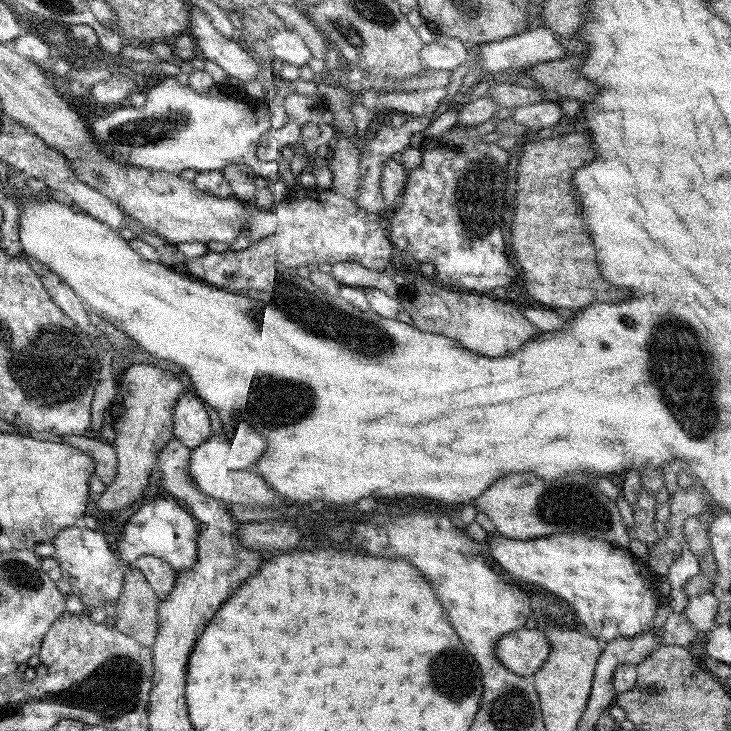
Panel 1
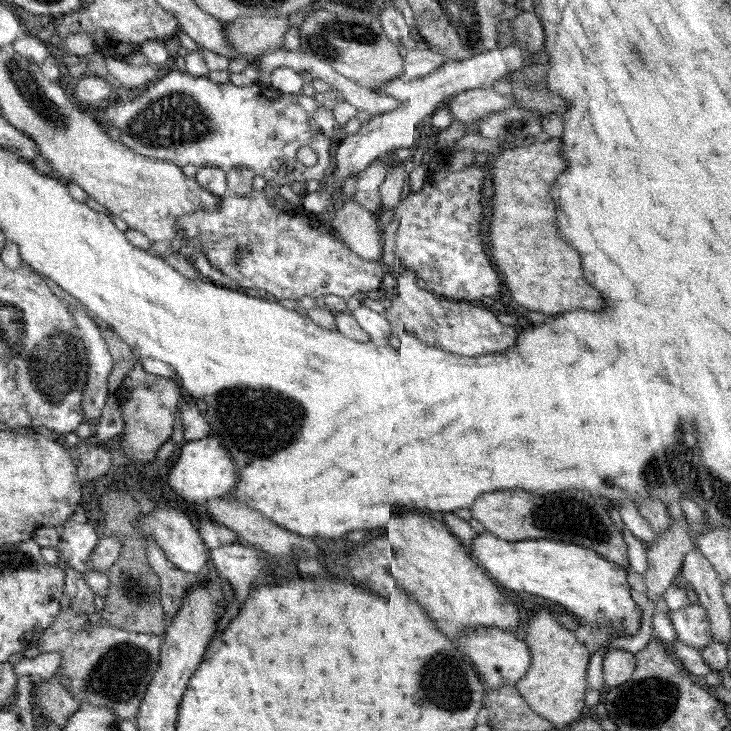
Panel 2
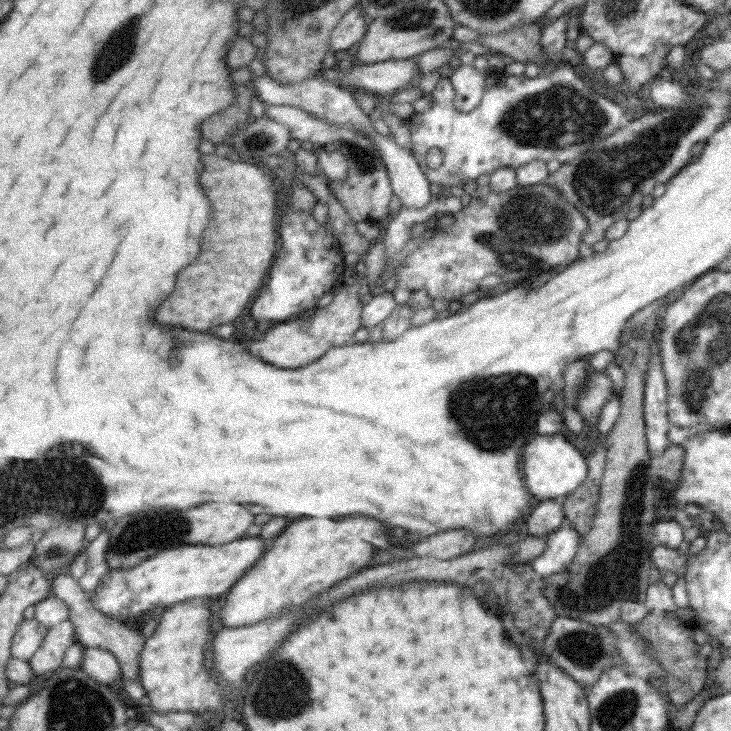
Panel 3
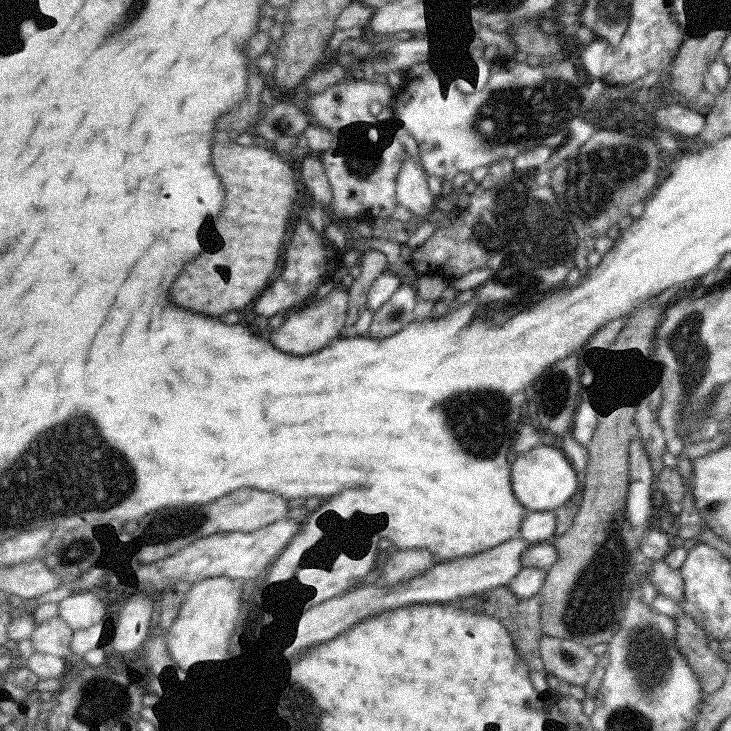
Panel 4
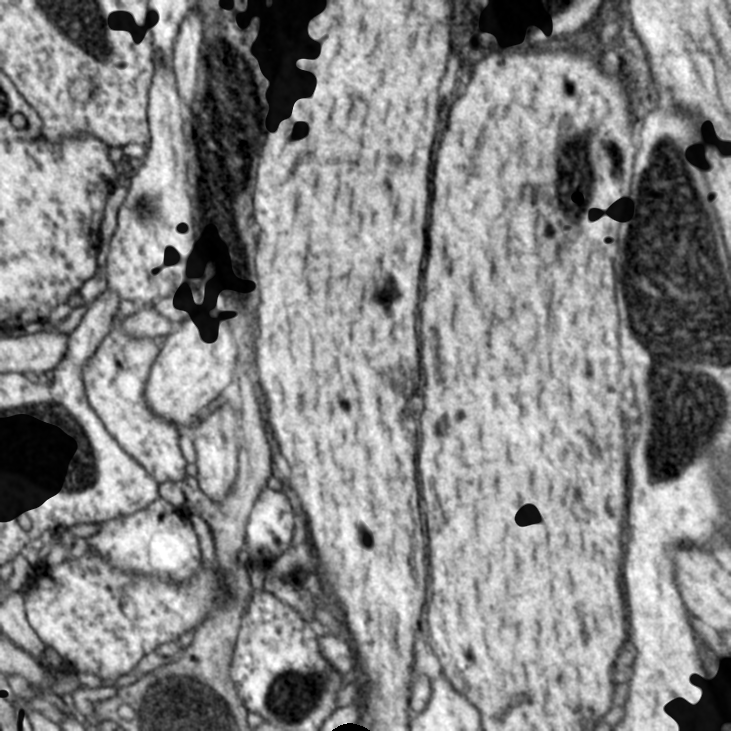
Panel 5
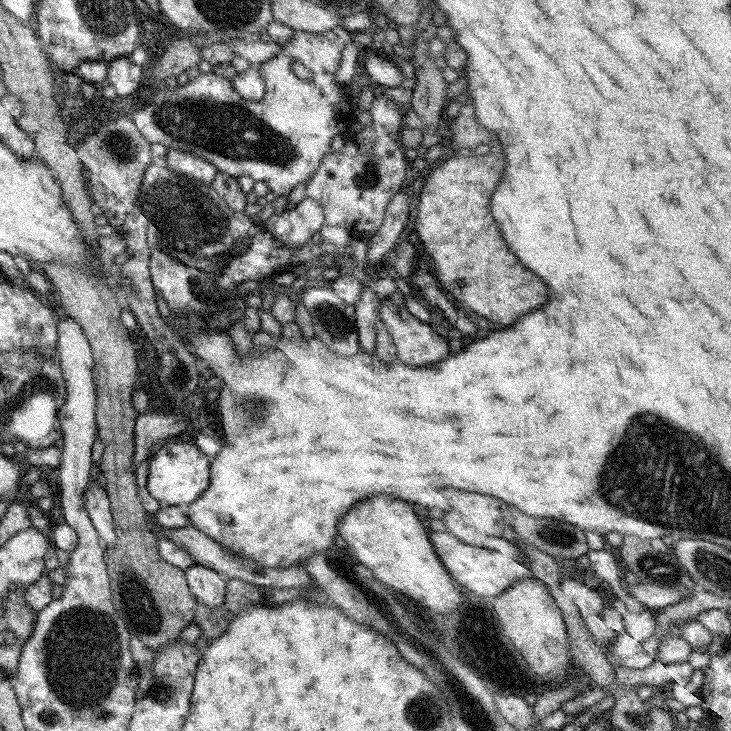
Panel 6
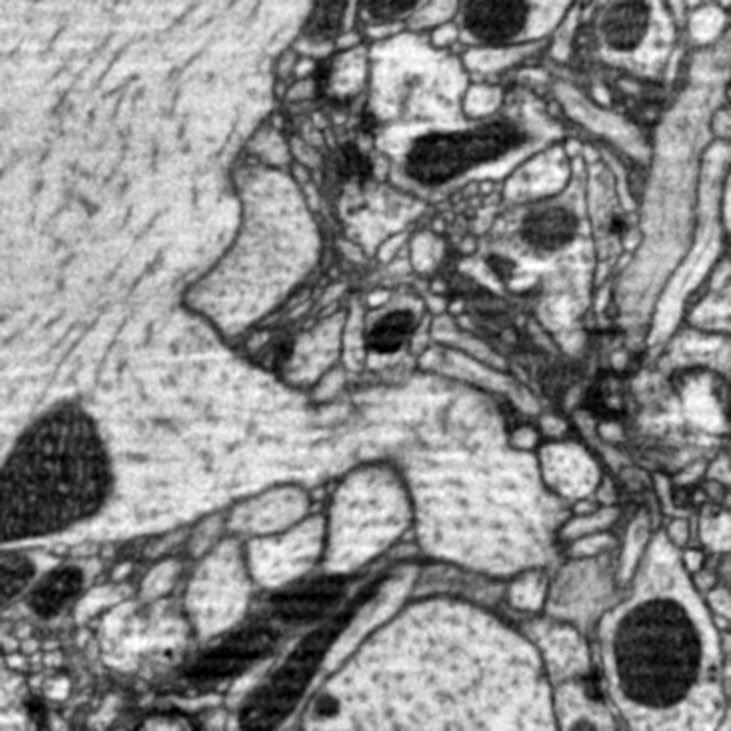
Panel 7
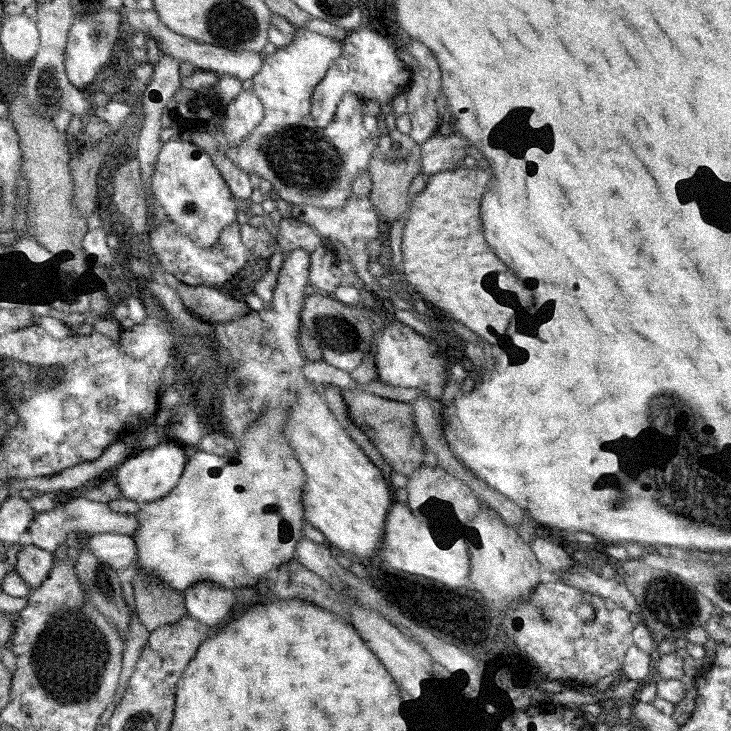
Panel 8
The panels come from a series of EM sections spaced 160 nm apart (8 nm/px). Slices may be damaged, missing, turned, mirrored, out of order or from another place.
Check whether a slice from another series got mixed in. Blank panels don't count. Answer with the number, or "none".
5

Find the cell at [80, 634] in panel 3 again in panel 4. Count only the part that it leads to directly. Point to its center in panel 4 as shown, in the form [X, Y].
[156, 658]

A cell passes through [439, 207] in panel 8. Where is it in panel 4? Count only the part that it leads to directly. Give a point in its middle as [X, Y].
[258, 187]

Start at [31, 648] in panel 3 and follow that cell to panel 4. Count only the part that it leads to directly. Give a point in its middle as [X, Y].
[52, 637]

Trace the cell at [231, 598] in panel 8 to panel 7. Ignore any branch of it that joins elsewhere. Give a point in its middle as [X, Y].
[526, 592]

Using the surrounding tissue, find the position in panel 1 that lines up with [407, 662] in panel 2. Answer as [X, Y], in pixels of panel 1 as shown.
[409, 656]

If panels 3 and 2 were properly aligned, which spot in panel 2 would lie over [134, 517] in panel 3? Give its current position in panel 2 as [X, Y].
[584, 510]

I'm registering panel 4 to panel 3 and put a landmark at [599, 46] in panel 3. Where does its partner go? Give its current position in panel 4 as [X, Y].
[595, 29]

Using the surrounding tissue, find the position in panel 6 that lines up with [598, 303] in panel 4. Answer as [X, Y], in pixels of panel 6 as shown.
[132, 296]

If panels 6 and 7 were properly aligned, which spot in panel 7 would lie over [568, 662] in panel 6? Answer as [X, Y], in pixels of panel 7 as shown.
[170, 655]

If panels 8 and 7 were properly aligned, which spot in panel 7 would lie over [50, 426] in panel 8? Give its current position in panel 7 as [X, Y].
[680, 426]

